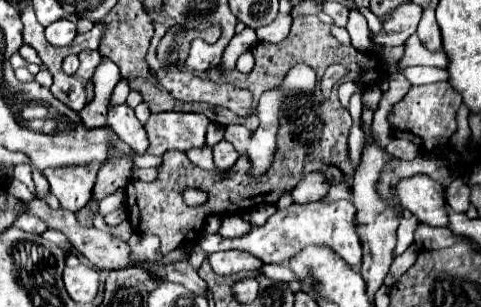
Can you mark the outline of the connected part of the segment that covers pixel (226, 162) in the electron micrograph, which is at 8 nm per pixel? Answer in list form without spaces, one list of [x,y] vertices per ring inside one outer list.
[[[221,140],[217,146],[213,146],[213,158],[217,168],[231,168],[237,162],[239,152],[229,142]]]

